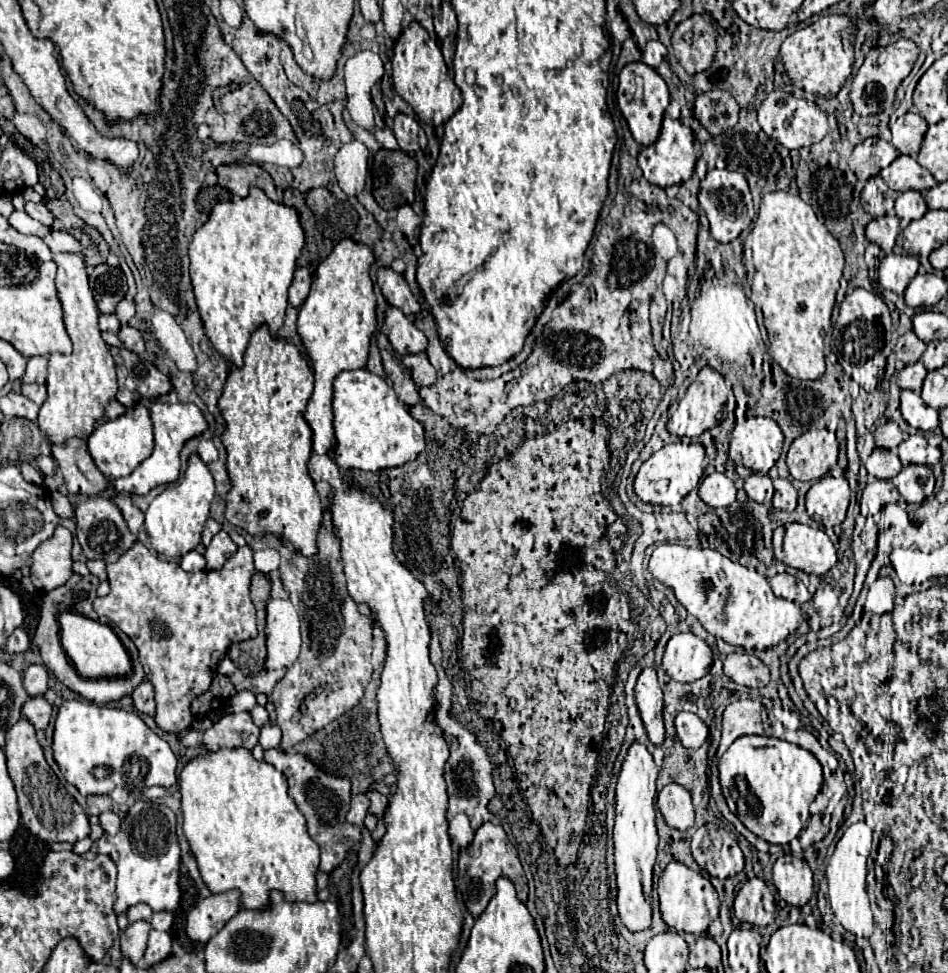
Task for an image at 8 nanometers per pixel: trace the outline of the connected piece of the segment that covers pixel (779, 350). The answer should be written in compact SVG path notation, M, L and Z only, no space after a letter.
M780 190L762 198L756 224L743 242L743 260L752 278L750 298L764 314L770 338L768 354L794 378L820 378L826 370L824 330L830 328L838 282L845 266L840 242L816 218L810 204L800 196Z

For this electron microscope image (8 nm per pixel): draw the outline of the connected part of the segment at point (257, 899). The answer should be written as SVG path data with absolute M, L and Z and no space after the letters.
M246 748L206 752L190 760L180 774L180 794L184 812L184 834L198 862L200 876L212 894L240 890L240 908L264 910L270 904L270 890L280 890L286 902L316 902L316 874L320 848L308 836L306 818L288 796L284 774L272 764L258 762Z

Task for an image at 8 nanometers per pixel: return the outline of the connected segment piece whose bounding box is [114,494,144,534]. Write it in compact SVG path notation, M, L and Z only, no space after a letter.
M124 494L114 496L114 502L116 502L116 506L120 508L120 512L122 512L122 516L124 516L130 532L138 534L138 530L140 530L142 524L144 524L144 514L142 514L142 512L130 502L130 498L124 496Z

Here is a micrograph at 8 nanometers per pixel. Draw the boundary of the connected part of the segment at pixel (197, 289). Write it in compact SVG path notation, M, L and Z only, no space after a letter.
M258 188L246 198L218 202L208 222L194 234L188 254L198 312L214 350L232 368L242 366L246 344L260 326L266 324L270 334L278 336L302 246L304 232L296 210L272 202Z

